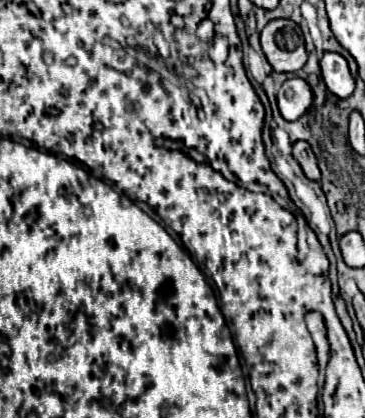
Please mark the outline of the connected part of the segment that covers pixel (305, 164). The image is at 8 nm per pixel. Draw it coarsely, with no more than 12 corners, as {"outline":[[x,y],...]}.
{"outline":[[307,141],[293,143],[293,157],[311,181],[319,181],[317,159]]}

